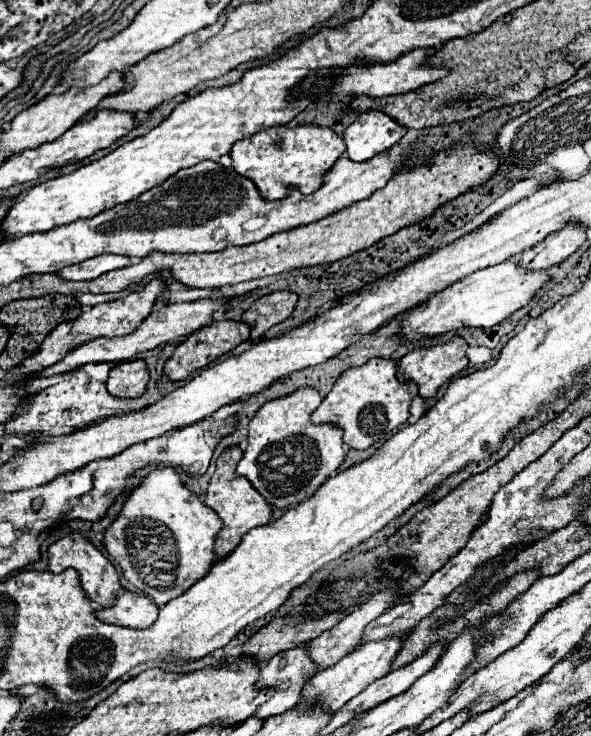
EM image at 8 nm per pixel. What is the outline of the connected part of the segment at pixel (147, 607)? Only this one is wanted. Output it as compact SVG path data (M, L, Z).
M121 590L115 598L115 604L103 610L97 610L95 616L99 620L107 620L119 626L129 626L129 628L147 628L155 622L159 608L155 602L139 592L129 592Z

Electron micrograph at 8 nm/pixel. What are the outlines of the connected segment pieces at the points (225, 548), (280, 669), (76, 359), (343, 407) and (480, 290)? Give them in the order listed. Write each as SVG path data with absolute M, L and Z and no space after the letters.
M229 446L223 450L223 454L217 458L217 470L213 474L213 478L209 480L209 488L205 492L203 502L213 508L219 518L223 520L223 528L219 532L219 536L215 538L215 552L219 558L227 556L229 552L233 552L233 548L239 544L239 538L249 532L255 526L267 524L271 520L273 508L271 504L253 488L251 482L245 480L245 476L235 474L235 466L241 460L241 448L239 446Z
M301 644L299 648L289 648L287 652L279 652L279 656L273 656L271 660L267 660L267 664L261 666L261 676L257 680L257 688L271 686L271 688L275 688L275 694L255 710L257 718L269 718L269 716L281 714L297 704L297 700L303 694L303 686L319 670L319 668L315 668L315 662L311 660L311 656L307 656L307 654L309 654L307 644Z
M205 298L205 300L195 300L195 302L181 302L181 304L167 304L165 308L159 308L159 310L153 310L141 324L135 332L127 334L127 336L121 336L121 338L107 338L107 336L101 336L101 338L95 338L95 340L89 340L87 344L81 344L79 348L73 348L71 352L67 352L67 356L63 360L59 360L57 364L45 368L43 372L37 372L31 376L31 380L37 380L37 378L45 378L45 376L53 376L53 374L63 374L63 372L69 372L69 370L75 370L83 364L93 364L93 362L123 362L123 360L131 360L135 358L137 354L141 352L147 352L159 344L167 344L167 342L173 342L173 340L179 340L191 332L195 332L197 328L205 326L205 324L211 324L211 314L223 306L227 302L227 298Z
M369 358L363 366L349 366L337 380L321 406L311 414L311 422L331 422L345 430L345 444L365 450L409 418L409 402L417 394L415 384L397 380L397 364L385 358Z
M505 260L495 266L487 266L463 280L451 284L443 292L433 294L427 302L417 306L407 320L401 322L401 334L407 338L423 338L445 334L455 328L475 326L475 328L491 328L505 318L509 318L515 310L527 306L533 296L551 280L547 270L543 272L527 272L519 268L515 260Z

